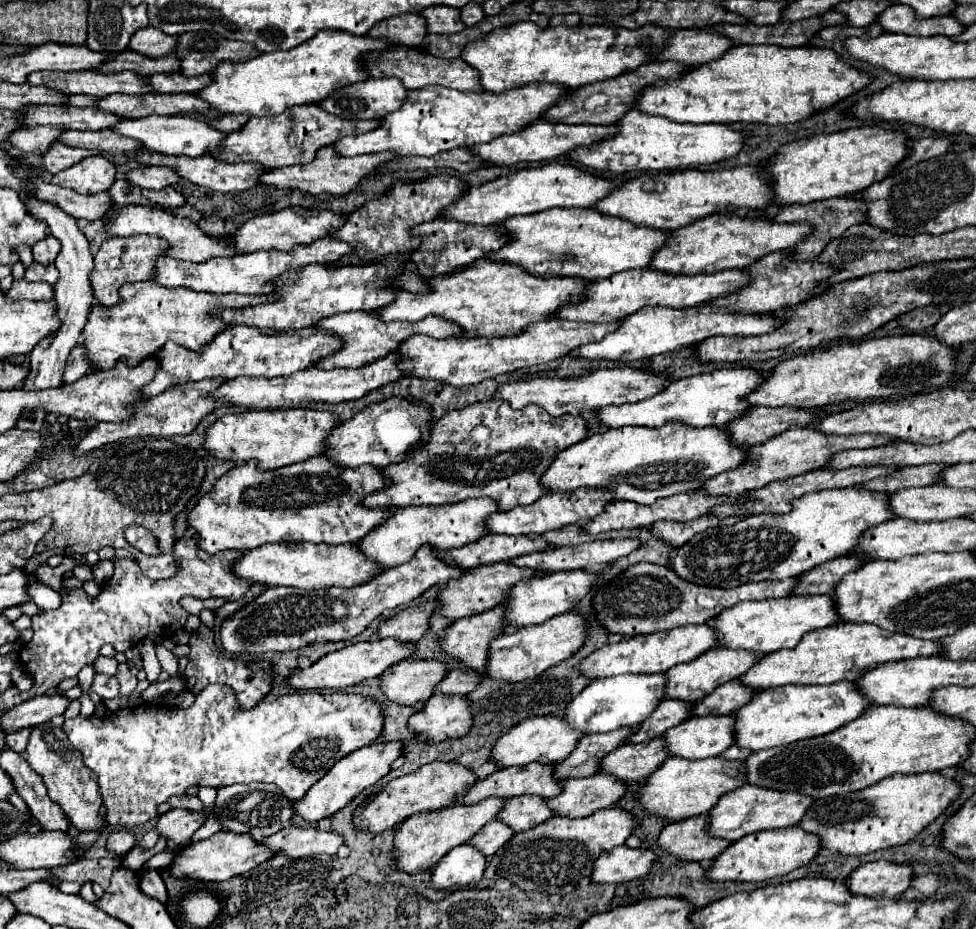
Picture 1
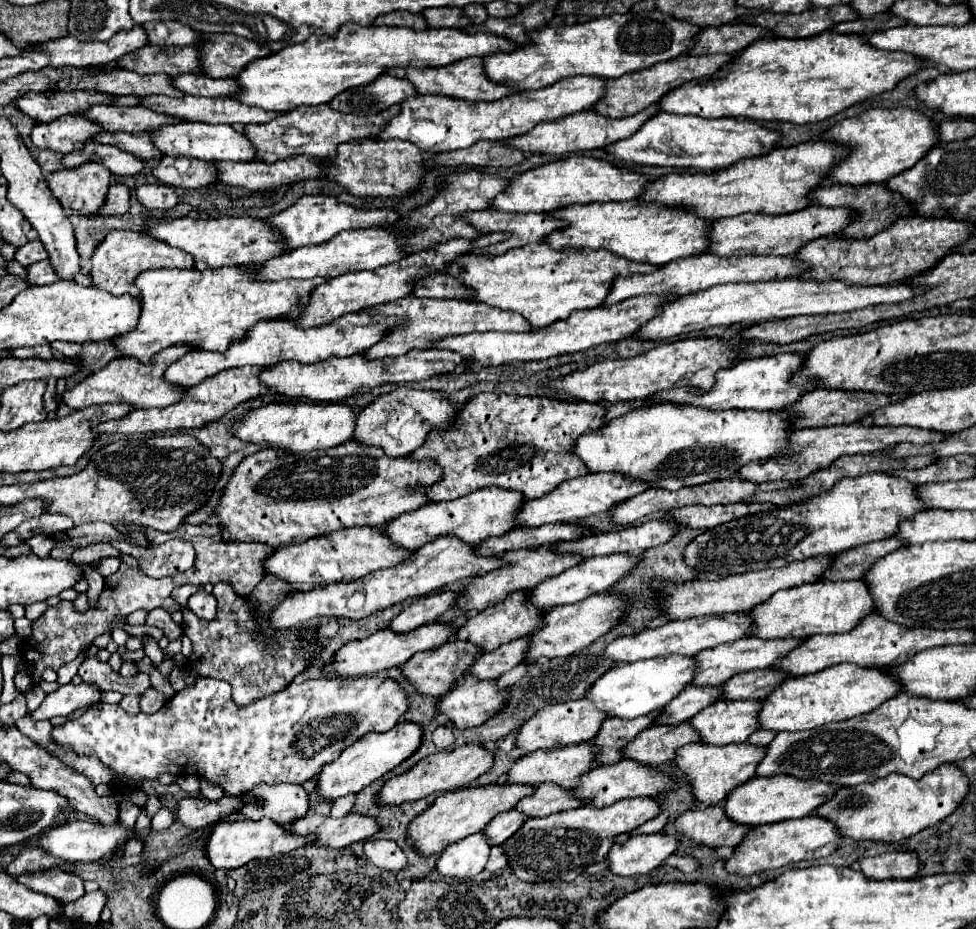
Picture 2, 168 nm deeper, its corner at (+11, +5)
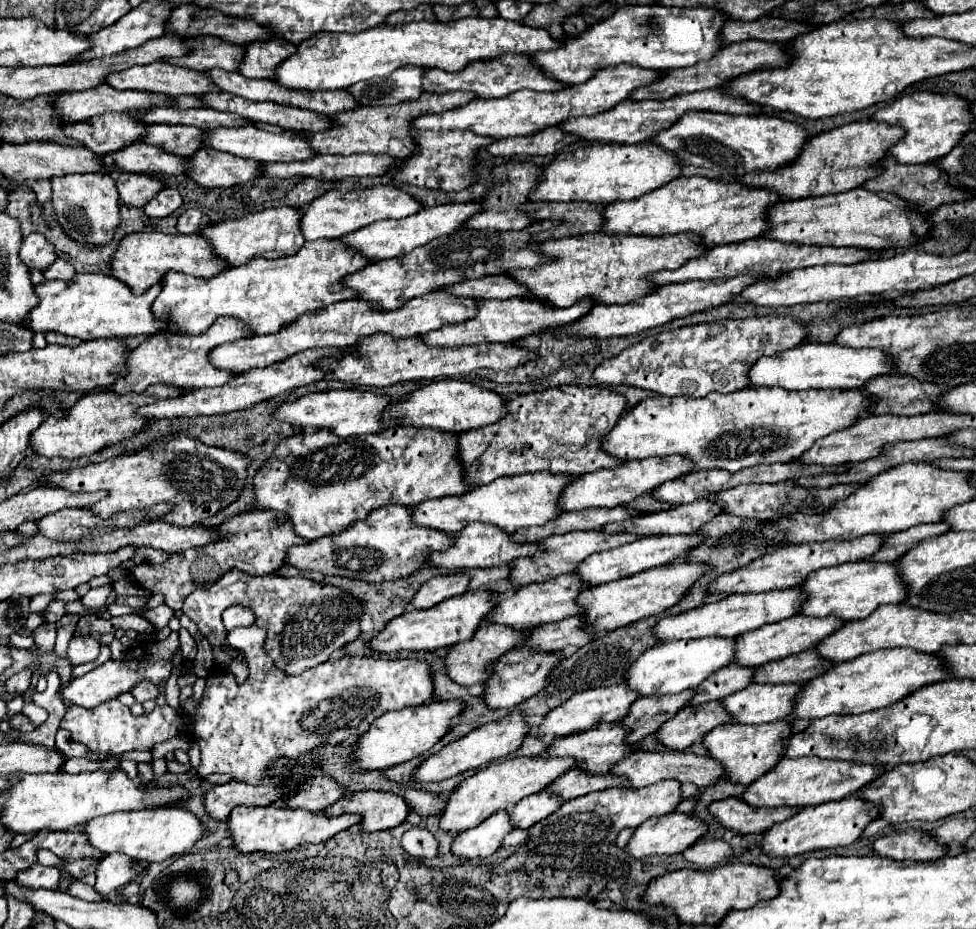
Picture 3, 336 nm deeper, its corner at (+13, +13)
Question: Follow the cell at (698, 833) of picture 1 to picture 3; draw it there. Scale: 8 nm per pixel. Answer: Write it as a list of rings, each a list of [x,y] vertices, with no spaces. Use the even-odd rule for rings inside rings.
[[[727,797],[721,801],[715,801],[709,811],[731,831],[737,833],[763,833],[771,829],[777,823],[783,823],[785,819],[799,813],[795,807],[751,807],[739,797]]]

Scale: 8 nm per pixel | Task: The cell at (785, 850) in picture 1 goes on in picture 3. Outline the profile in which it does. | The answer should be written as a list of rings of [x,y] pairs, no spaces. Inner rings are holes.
[[[851,795],[849,799],[835,801],[835,803],[821,803],[815,807],[805,807],[795,817],[771,827],[765,833],[763,853],[767,853],[771,857],[791,857],[791,855],[799,855],[799,853],[807,853],[807,851],[815,851],[815,849],[851,845],[863,833],[863,829],[879,817],[879,813],[881,811],[875,803],[859,799],[855,795]]]

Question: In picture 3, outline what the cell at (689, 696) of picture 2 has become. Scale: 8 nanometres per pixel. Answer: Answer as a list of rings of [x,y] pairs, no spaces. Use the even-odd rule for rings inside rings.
[[[737,663],[727,665],[719,673],[713,673],[711,677],[707,677],[707,681],[703,681],[697,687],[697,693],[691,699],[691,705],[701,705],[701,703],[707,703],[707,701],[723,699],[723,697],[735,693],[737,689],[751,685],[753,673],[755,673],[755,667],[743,667],[743,665],[737,665]]]

